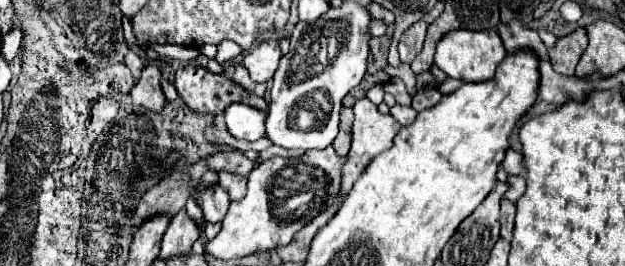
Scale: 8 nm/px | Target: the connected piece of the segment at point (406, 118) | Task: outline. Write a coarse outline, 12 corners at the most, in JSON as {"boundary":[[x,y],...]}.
{"boundary":[[391,107],[401,125],[411,125],[417,117],[413,107]]}

